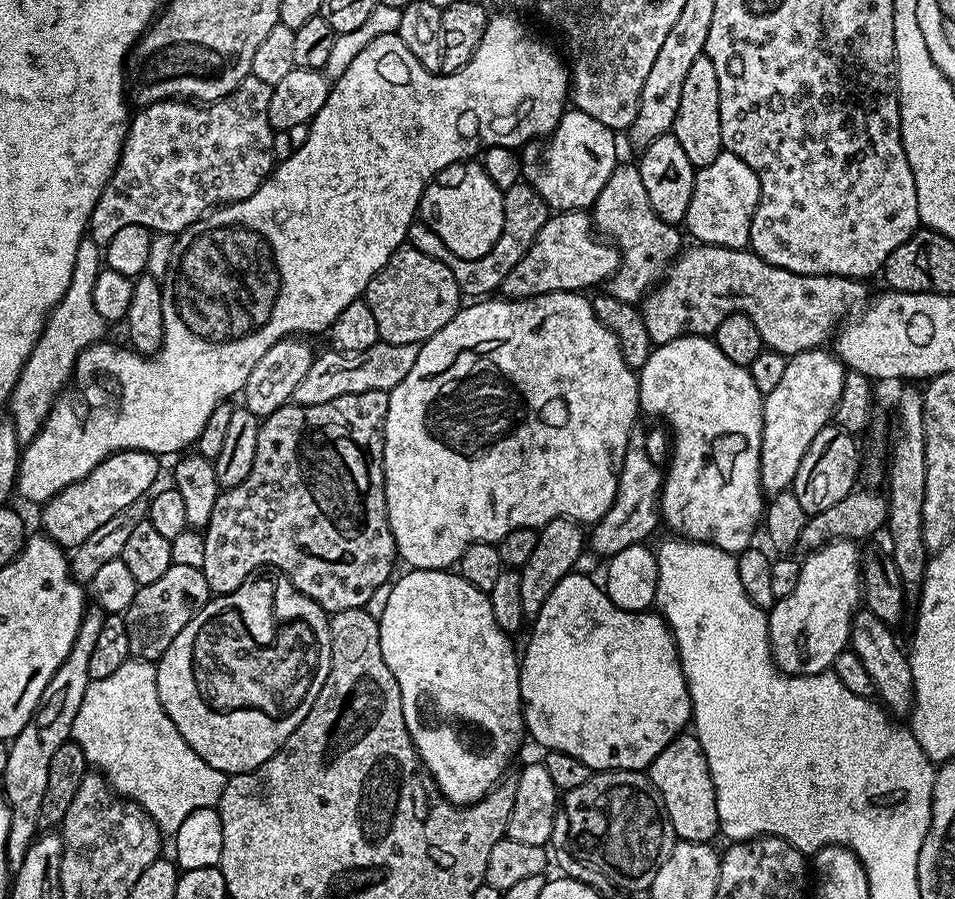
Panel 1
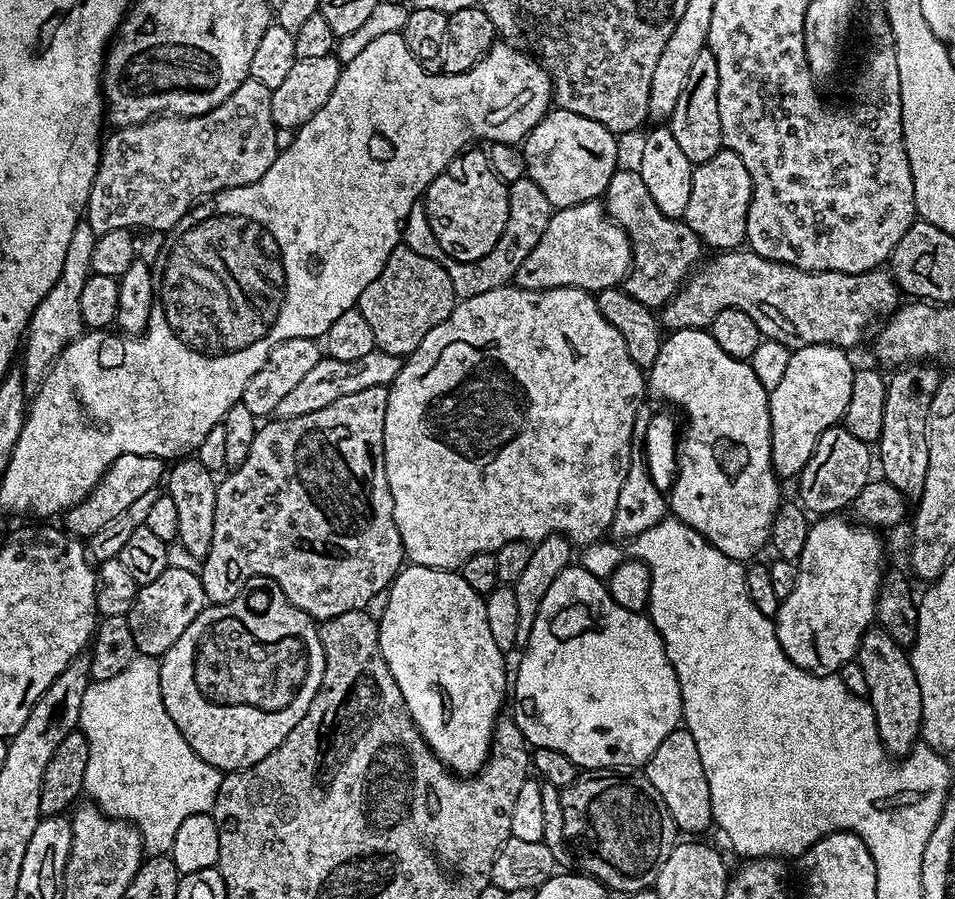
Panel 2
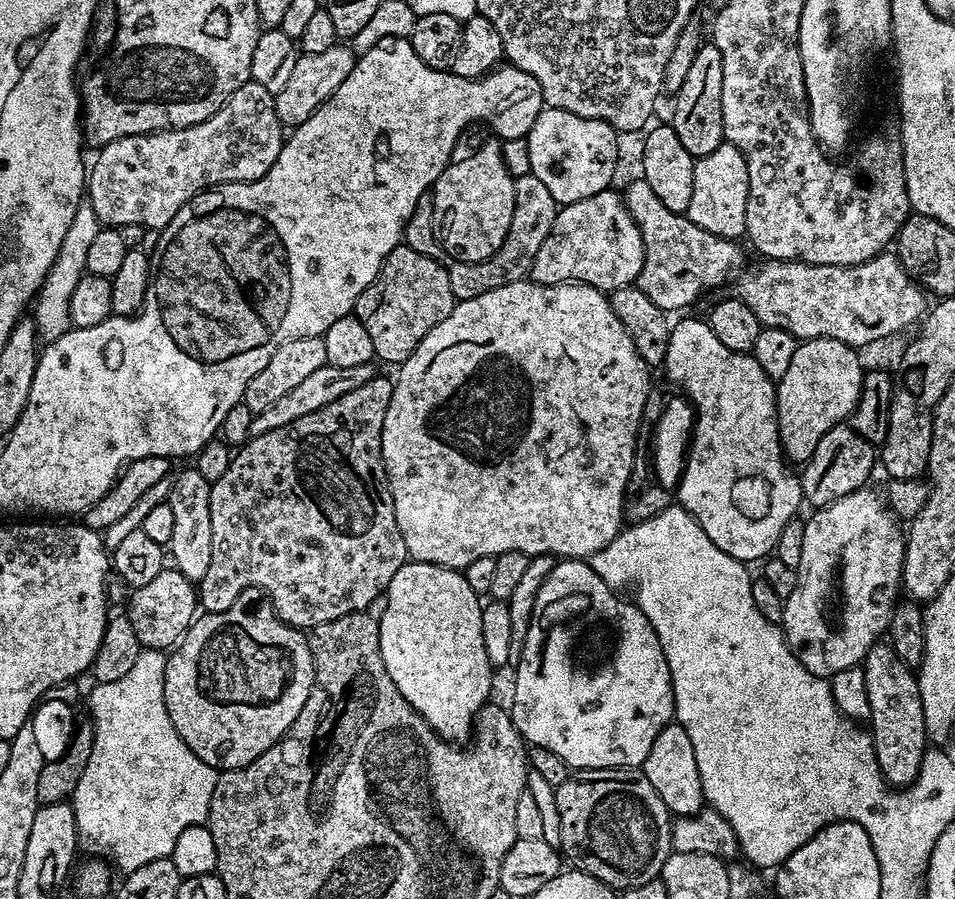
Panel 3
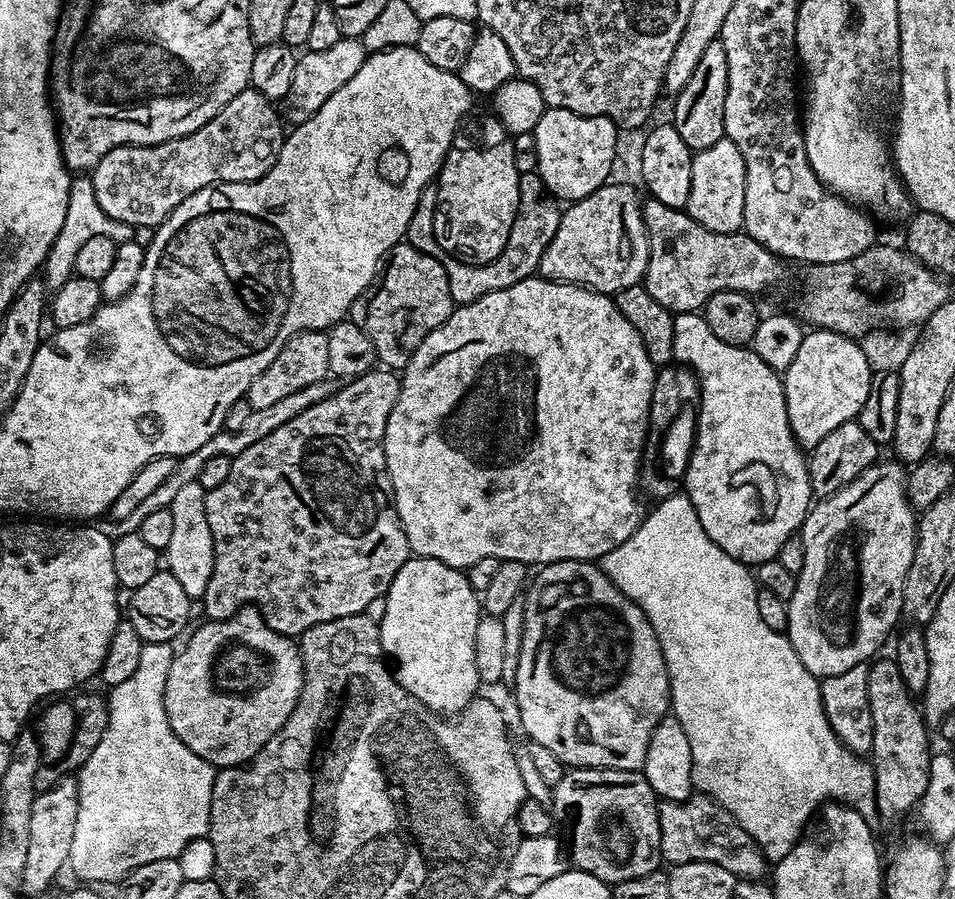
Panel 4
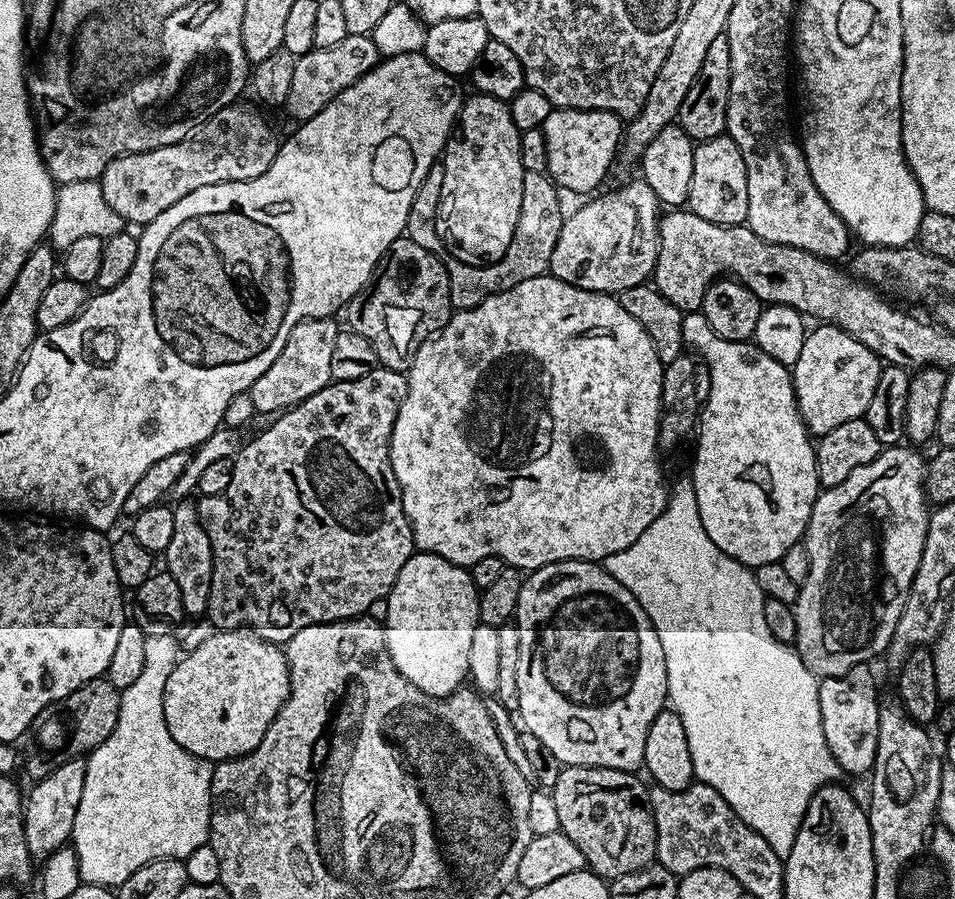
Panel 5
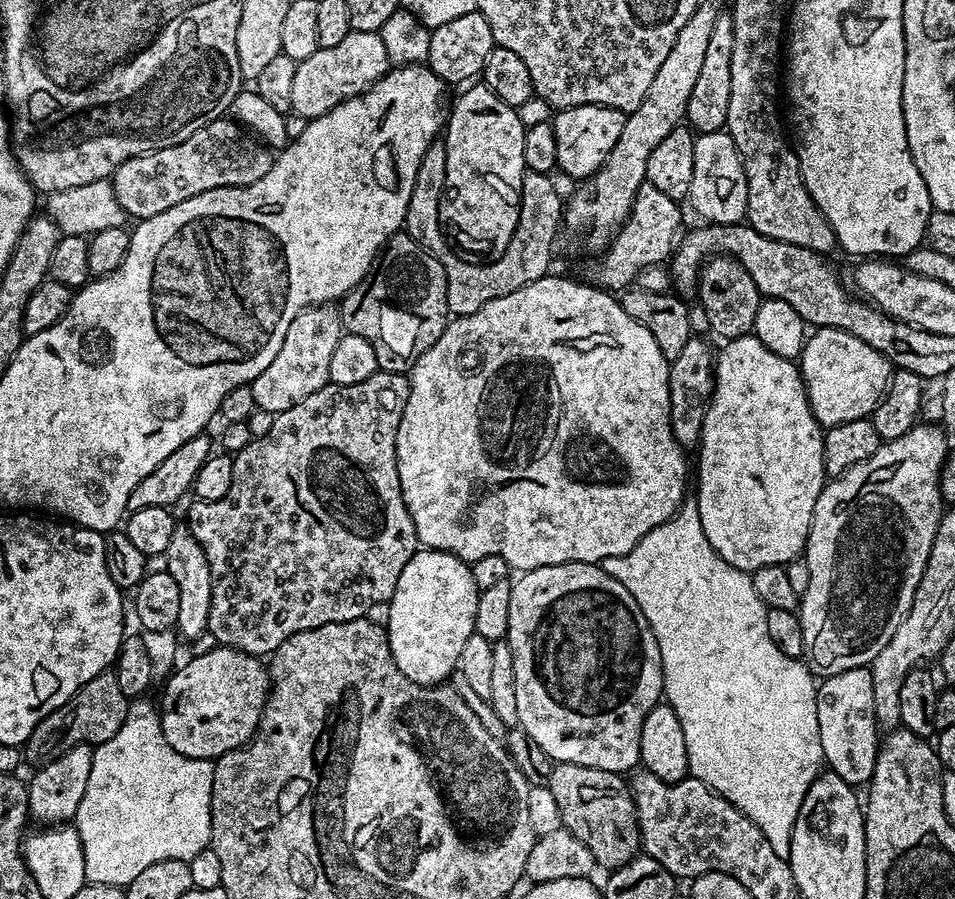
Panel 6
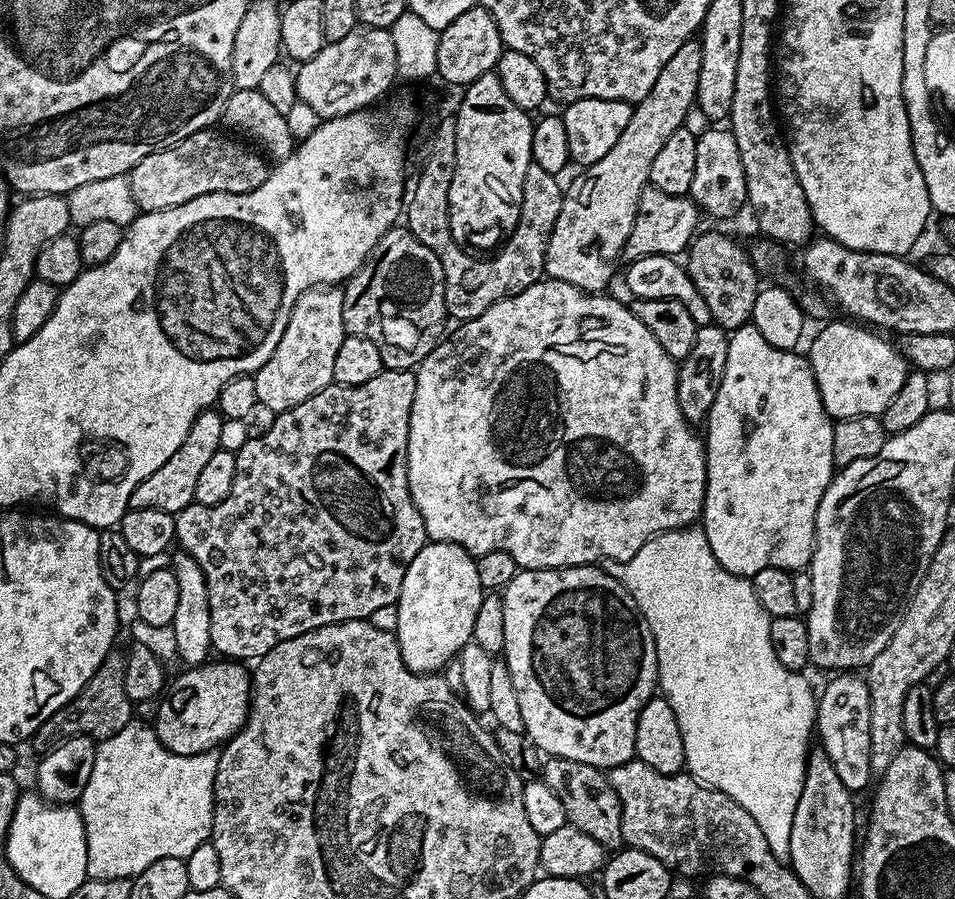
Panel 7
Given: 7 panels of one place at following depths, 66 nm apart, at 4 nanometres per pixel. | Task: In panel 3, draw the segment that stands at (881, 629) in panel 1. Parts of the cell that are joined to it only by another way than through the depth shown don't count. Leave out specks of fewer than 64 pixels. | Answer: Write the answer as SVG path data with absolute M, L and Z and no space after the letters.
M877 642L862 662L866 678L866 698L872 711L870 735L876 747L876 761L880 773L892 786L907 786L916 781L922 758L930 741L926 722L922 718L922 694L917 673L898 654L891 643Z

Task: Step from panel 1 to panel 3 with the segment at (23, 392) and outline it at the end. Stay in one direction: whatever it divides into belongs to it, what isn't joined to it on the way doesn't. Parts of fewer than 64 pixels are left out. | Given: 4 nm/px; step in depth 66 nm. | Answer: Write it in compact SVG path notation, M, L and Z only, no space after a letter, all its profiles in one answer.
M90 206L77 208L74 222L70 222L70 230L66 230L66 238L62 238L58 258L54 258L54 266L50 266L34 301L36 334L41 341L56 340L63 332L72 327L68 317L70 314L70 294L74 294L75 287L86 274L86 250L90 250L90 242L94 242L94 238L99 234L101 227L100 220Z

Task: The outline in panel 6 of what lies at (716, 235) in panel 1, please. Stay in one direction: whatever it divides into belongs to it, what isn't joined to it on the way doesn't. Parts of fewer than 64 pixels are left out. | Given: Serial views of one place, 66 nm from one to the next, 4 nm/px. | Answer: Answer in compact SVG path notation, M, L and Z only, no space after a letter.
M721 130L718 132L702 132L696 136L694 142L694 178L690 178L690 190L686 197L687 203L692 203L692 208L701 216L701 221L709 224L739 224L747 217L748 214L748 187L746 186L746 170L744 169L744 163L742 158L738 154L738 146L734 146L734 138L730 138L730 134L727 130Z

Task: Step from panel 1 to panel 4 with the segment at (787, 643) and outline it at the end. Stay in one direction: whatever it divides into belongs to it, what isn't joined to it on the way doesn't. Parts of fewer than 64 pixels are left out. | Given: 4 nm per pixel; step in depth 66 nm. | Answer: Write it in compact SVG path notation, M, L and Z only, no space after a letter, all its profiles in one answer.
M877 462L872 464L865 472L858 474L858 478L854 478L854 482L842 486L842 490L817 499L812 507L809 508L808 516L798 533L802 546L806 546L806 562L802 562L802 570L796 573L794 594L786 601L788 606L788 630L786 635L788 641L792 643L794 654L798 654L798 658L802 658L802 666L806 666L806 670L810 670L810 674L817 678L843 674L845 670L850 670L850 666L868 664L877 655L875 652L887 642L888 635L890 635L890 640L893 633L897 631L896 623L902 620L906 574L910 574L910 566L914 562L918 516L911 502L908 501L907 494L904 492L905 465L899 462L891 463L883 464L883 462Z

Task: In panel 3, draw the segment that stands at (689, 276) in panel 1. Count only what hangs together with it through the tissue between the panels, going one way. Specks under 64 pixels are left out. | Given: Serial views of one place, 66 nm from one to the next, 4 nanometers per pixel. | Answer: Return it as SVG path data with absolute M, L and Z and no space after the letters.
M891 251L878 253L861 264L854 266L826 266L825 264L807 264L801 260L769 260L759 261L760 268L745 267L735 277L735 299L746 302L750 310L760 319L765 328L786 330L786 334L796 337L797 341L830 338L857 350L863 350L867 344L876 344L912 323L919 321L925 315L924 299L926 293L912 275L906 271Z

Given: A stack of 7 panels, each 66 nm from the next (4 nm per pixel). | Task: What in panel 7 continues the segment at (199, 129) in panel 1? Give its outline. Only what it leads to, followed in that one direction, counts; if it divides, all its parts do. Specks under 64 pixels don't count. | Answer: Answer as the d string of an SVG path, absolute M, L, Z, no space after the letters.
M205 130L190 134L190 138L169 148L162 148L159 152L152 152L142 158L142 162L134 165L127 178L137 209L157 212L182 202L190 202L190 198L198 198L202 194L249 192L262 186L270 171L270 164L267 164L269 161L259 151L251 152L247 143L216 131Z

